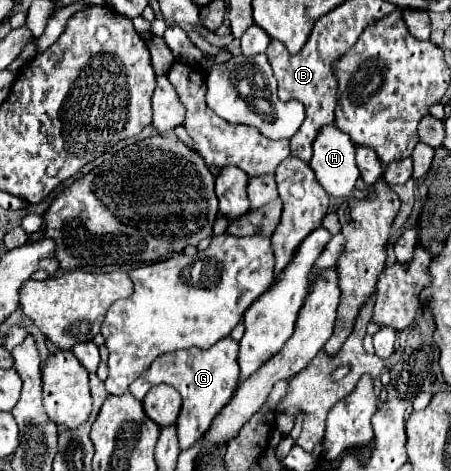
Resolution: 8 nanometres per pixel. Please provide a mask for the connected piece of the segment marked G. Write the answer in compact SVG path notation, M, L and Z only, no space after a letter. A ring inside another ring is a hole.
M225 337L217 341L211 349L201 351L199 347L191 349L181 349L181 351L171 351L167 355L157 357L147 373L139 377L129 391L137 397L143 399L145 393L157 385L157 383L167 383L175 387L181 393L182 406L177 419L177 433L179 433L179 447L181 451L189 449L211 425L213 417L229 403L233 397L237 379L239 379L239 363L237 363L237 353L239 353L239 343L233 341L231 337Z

